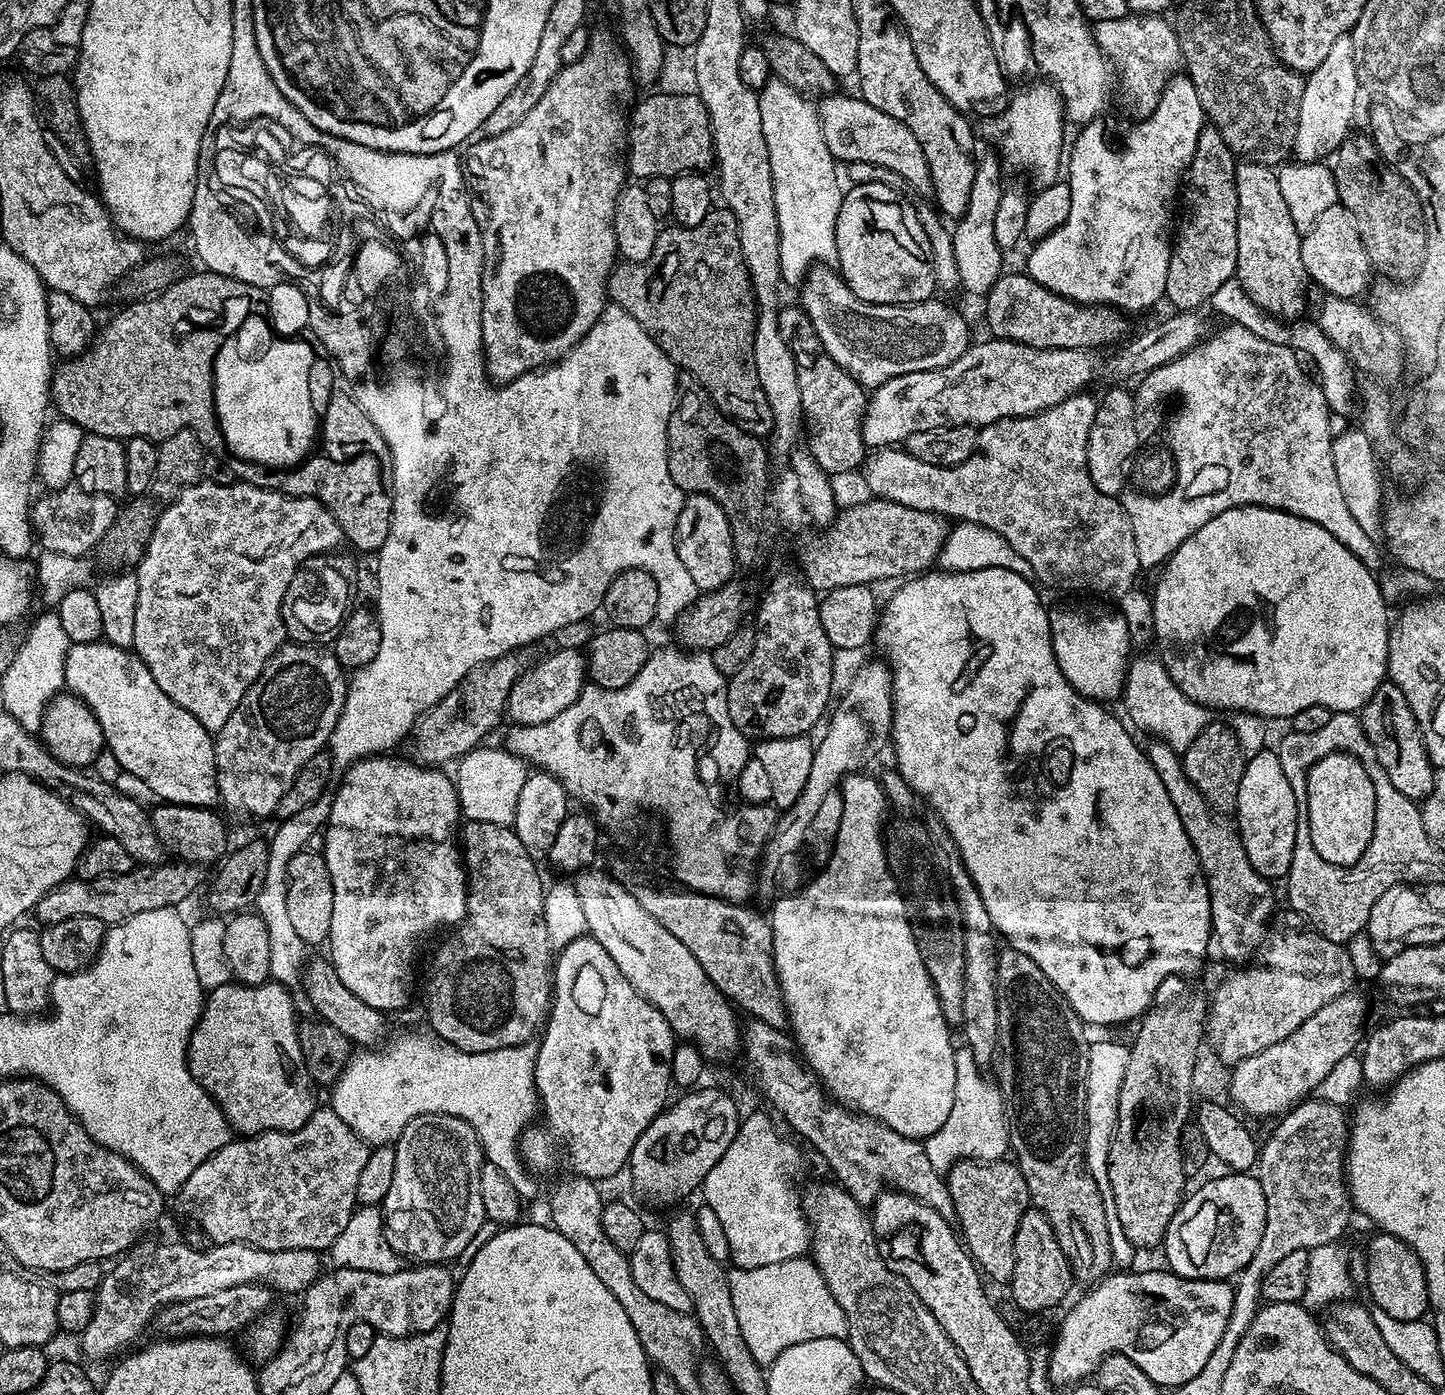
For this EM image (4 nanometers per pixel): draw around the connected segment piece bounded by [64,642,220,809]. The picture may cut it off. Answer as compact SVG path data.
M93 642L90 644L72 644L66 654L66 666L64 667L64 683L67 691L71 695L79 696L84 704L92 713L94 718L98 720L98 726L102 726L102 734L107 751L112 751L112 756L133 776L136 780L141 780L154 795L157 801L166 804L185 804L188 807L202 807L211 809L213 805L219 801L220 791L216 782L216 763L214 762L214 746L216 745L213 733L206 730L206 726L202 726L202 722L198 722L198 718L194 718L194 714L190 714L186 710L182 710L182 706L178 706L178 702L171 700L166 694L162 694L162 686L158 686L158 682L154 682L154 674L150 674L150 670L140 661L140 657L135 651L119 648L107 642Z

